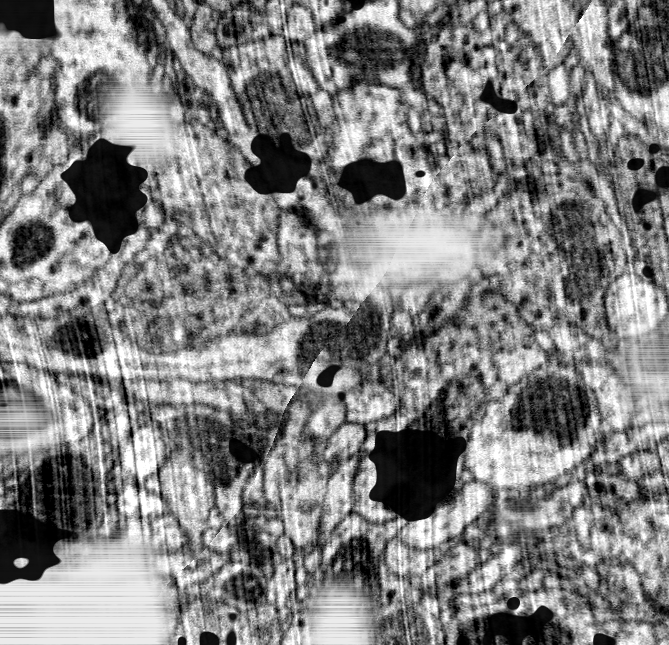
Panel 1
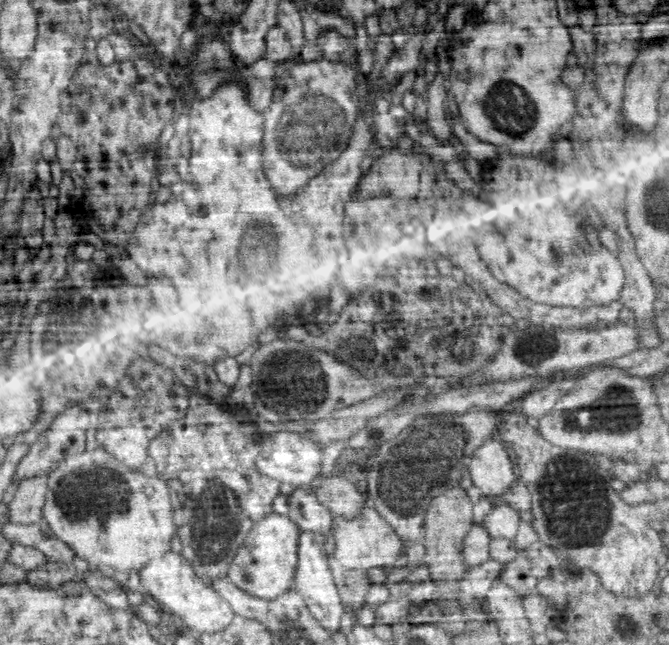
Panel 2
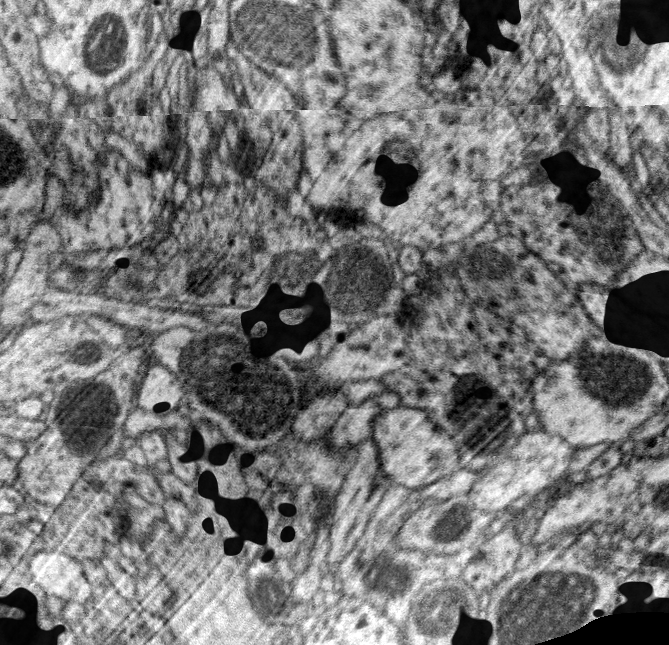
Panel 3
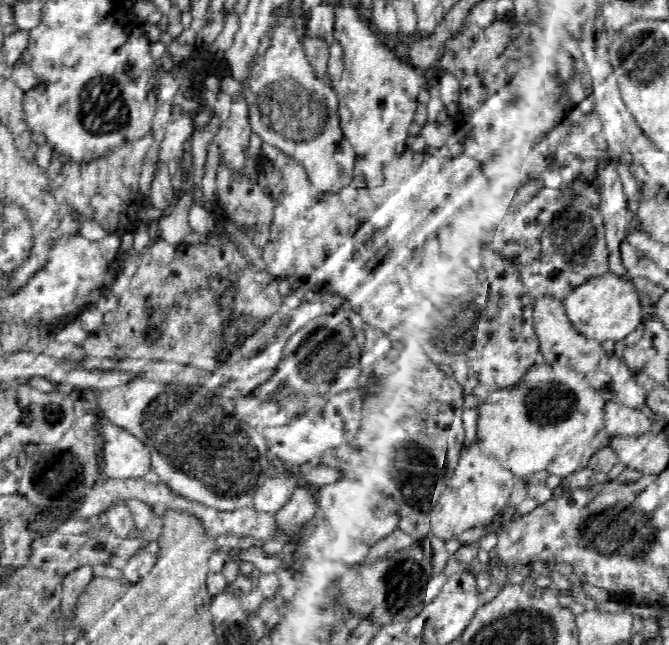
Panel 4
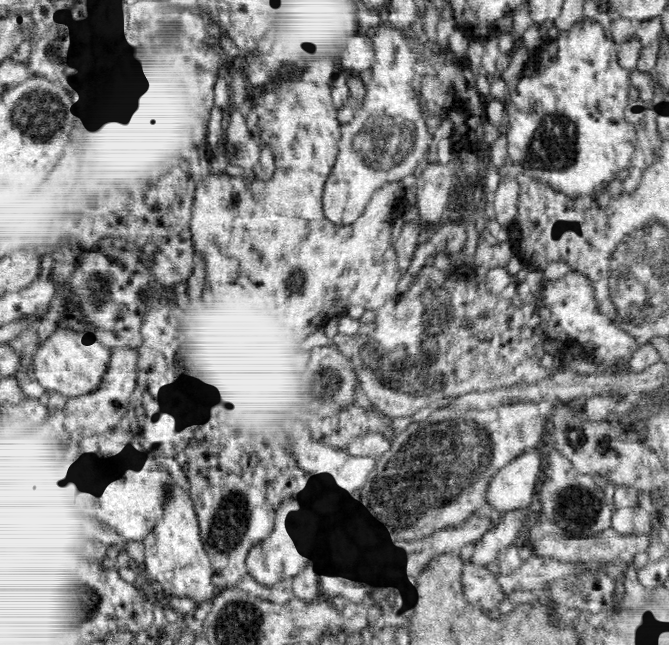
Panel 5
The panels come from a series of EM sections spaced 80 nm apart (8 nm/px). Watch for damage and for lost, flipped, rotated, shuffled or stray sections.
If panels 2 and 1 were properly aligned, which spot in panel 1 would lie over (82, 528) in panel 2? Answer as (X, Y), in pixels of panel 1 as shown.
(567, 442)

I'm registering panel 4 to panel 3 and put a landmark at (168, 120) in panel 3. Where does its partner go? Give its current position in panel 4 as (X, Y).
(130, 189)

